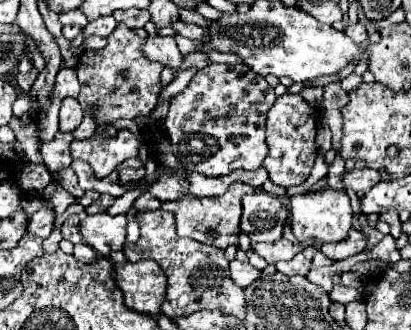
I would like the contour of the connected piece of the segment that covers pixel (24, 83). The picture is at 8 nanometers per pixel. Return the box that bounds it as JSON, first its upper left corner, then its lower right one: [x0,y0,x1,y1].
[16,68,40,93]

